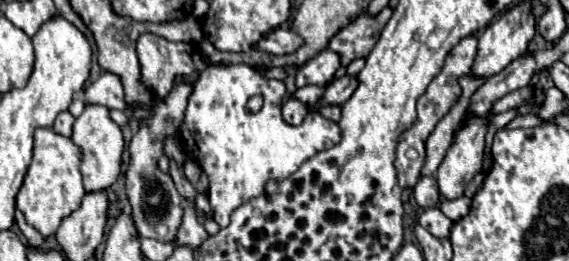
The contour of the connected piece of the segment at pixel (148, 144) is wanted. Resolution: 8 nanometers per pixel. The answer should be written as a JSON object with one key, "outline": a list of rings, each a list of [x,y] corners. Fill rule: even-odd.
{"outline":[[[178,79],[176,87],[170,91],[170,95],[156,103],[154,117],[150,117],[146,123],[142,123],[138,133],[130,141],[130,165],[126,171],[126,195],[128,195],[128,201],[132,205],[130,215],[134,219],[134,225],[140,233],[140,237],[152,237],[152,239],[170,243],[176,237],[178,225],[182,221],[182,201],[184,199],[176,191],[170,175],[162,173],[156,167],[156,161],[164,153],[162,139],[166,135],[178,133],[178,125],[184,117],[186,99],[188,99],[190,91],[192,91],[192,85]]]}

